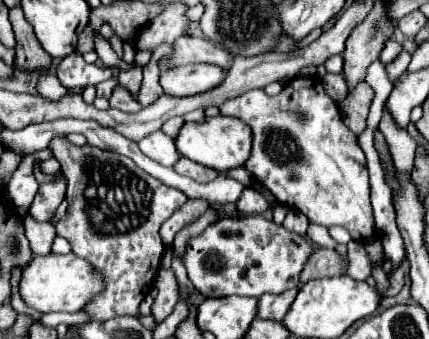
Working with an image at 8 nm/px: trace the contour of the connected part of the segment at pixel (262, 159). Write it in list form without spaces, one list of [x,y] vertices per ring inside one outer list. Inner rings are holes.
[[[296,77],[276,97],[254,89],[236,99],[228,99],[220,105],[220,113],[238,117],[250,125],[253,139],[246,169],[278,203],[298,209],[310,223],[324,227],[340,225],[360,243],[376,235],[366,155],[318,77]]]

